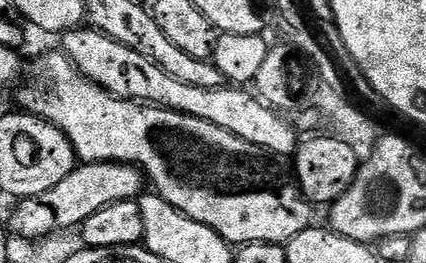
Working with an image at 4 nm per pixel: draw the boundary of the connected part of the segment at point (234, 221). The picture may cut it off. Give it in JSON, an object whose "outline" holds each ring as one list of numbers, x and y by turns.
{"outline":[[63,52,57,54,48,54,36,66,36,71,32,74,32,79,28,83,25,81,19,87,21,111,35,114,37,118,43,118,44,121,52,126,58,127,62,133,70,140,74,148,77,159,81,163,86,162,125,162,127,166,137,166,139,170,144,171,144,177,150,183,151,189,165,198,175,210,181,210,186,216,214,228,218,236,222,236,230,244,247,244,249,242,275,242,277,244,287,244,294,236,298,236,303,230,309,229,313,225,312,210,313,203,309,202,303,194,300,193,299,185,294,181,293,175,283,166,283,161,278,160,277,155,268,150,258,148,258,144,250,144,250,140,242,140,242,136,234,136,234,132,226,132,226,128,218,128,218,124,210,124,210,120,198,120,198,116,183,114,177,110,167,110,164,106,154,106,138,102,130,98,118,98,114,94,103,90,98,84,94,84,81,72,77,66,69,60,68,55]]}

